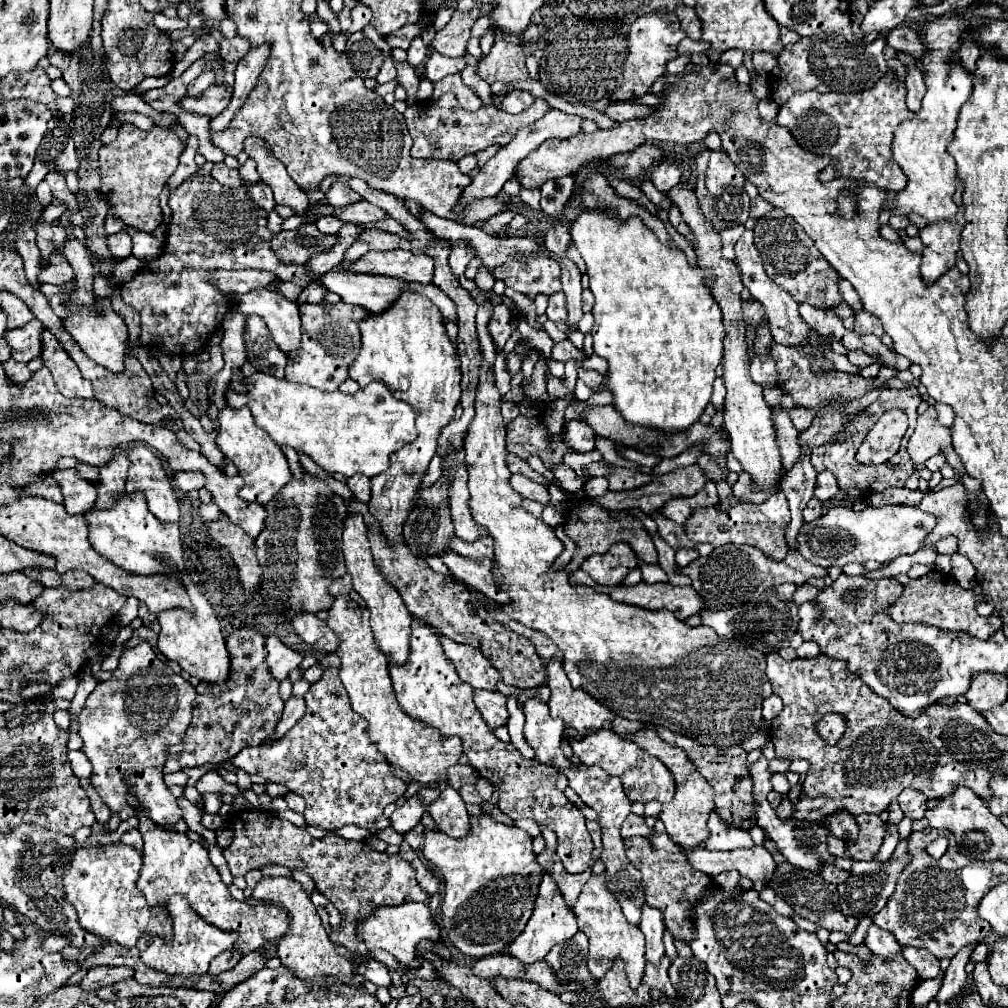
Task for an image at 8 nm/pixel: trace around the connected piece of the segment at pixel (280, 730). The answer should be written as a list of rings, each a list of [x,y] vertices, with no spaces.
[[[289,698],[289,700],[285,702],[281,720],[279,720],[277,726],[275,726],[275,738],[273,738],[273,740],[265,740],[263,744],[271,744],[271,742],[279,740],[281,736],[285,736],[285,732],[291,730],[291,728],[297,724],[297,720],[301,718],[303,712],[305,712],[305,702],[303,702],[303,698]]]

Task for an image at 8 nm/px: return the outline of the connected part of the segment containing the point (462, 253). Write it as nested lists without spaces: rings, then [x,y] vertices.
[[[459,242],[459,246],[453,246],[451,248],[451,254],[449,254],[449,266],[455,274],[455,278],[461,278],[465,274],[465,268],[467,264],[473,260],[473,254],[471,254],[471,248],[469,246],[463,246],[463,242]]]

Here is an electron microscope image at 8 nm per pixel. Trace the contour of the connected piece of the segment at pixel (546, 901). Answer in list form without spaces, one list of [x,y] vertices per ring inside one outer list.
[[[543,874],[543,880],[539,884],[539,896],[537,896],[535,908],[533,908],[533,916],[529,918],[523,934],[519,934],[519,938],[515,938],[515,942],[511,942],[509,954],[523,964],[533,964],[533,962],[543,960],[555,944],[563,944],[563,942],[571,940],[575,936],[575,932],[577,932],[577,920],[575,920],[573,910],[567,910],[563,896],[559,894],[553,878],[549,874]]]

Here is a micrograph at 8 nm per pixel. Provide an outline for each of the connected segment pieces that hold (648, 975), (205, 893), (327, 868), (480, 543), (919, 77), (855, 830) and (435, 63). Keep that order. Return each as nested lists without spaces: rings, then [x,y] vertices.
[[[663,958],[659,966],[653,966],[653,964],[647,964],[647,970],[645,970],[645,976],[643,976],[643,982],[651,988],[657,988],[661,990],[668,998],[674,998],[677,996],[673,985],[668,977],[669,958]]]
[[[137,814],[139,832],[143,836],[143,868],[137,880],[137,888],[145,894],[145,898],[155,898],[157,902],[167,902],[175,894],[181,894],[189,900],[191,908],[211,926],[217,926],[227,932],[237,932],[239,942],[235,942],[235,950],[241,954],[249,954],[253,950],[263,948],[263,944],[279,940],[289,930],[287,914],[277,906],[267,904],[247,904],[235,900],[227,886],[221,882],[217,868],[209,860],[209,852],[199,842],[189,840],[185,834],[155,826],[147,816]]]
[[[265,818],[267,824],[261,824],[261,828],[265,830],[235,830],[233,832],[233,840],[231,844],[223,850],[223,856],[227,860],[227,866],[231,870],[231,874],[237,876],[245,876],[249,870],[255,868],[263,868],[265,864],[281,864],[287,866],[289,870],[301,870],[305,874],[309,874],[315,882],[315,886],[319,892],[323,892],[329,900],[333,900],[333,906],[341,912],[343,920],[339,928],[332,928],[331,942],[345,946],[349,952],[353,954],[361,954],[363,952],[363,940],[357,936],[357,926],[359,922],[367,920],[375,908],[381,906],[399,906],[405,902],[425,902],[427,894],[419,888],[417,880],[415,880],[415,870],[411,868],[409,862],[405,862],[401,856],[387,856],[385,852],[377,852],[375,848],[371,848],[367,842],[355,842],[355,840],[347,840],[335,832],[327,832],[323,838],[313,838],[309,836],[303,828],[291,824],[291,822],[275,822],[275,818]]]
[[[453,536],[451,538],[451,550],[461,554],[461,556],[473,558],[473,560],[481,560],[481,558],[495,560],[495,540],[491,536],[479,538],[475,542],[463,542],[461,538]]]
[[[897,52],[897,58],[907,66],[907,80],[905,80],[905,86],[907,86],[907,108],[917,114],[921,110],[921,100],[925,96],[925,82],[923,82],[923,74],[915,68],[915,58],[909,56],[909,54],[903,54],[903,52]]]
[[[839,810],[835,814],[829,814],[825,818],[821,818],[821,824],[831,830],[833,836],[845,840],[845,842],[855,842],[859,836],[859,824],[855,820],[853,814],[849,814],[847,810]]]
[[[431,54],[425,62],[425,68],[423,68],[423,74],[421,74],[421,80],[429,78],[431,82],[439,82],[441,78],[449,76],[449,74],[459,74],[463,70],[465,62],[463,62],[463,56],[459,58],[447,58],[447,56],[441,56],[441,54]]]

